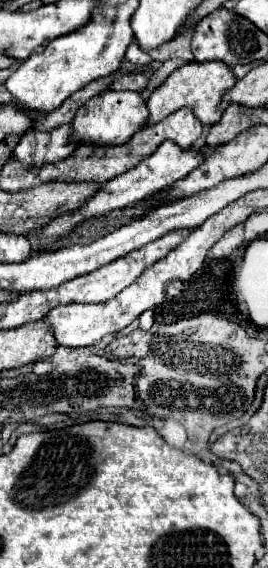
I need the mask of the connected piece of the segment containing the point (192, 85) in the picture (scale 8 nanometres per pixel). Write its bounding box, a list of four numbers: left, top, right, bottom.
[146,62,234,126]

